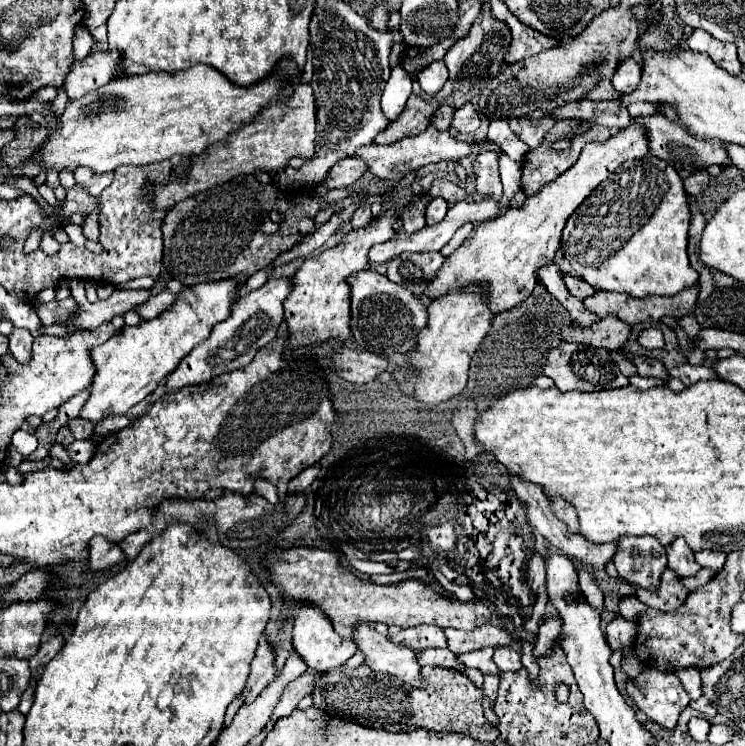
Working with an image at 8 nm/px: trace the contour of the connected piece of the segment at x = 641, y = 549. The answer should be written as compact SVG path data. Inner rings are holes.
M620 536L616 540L618 576L626 582L640 584L644 588L656 588L660 574L666 568L666 550L652 536Z

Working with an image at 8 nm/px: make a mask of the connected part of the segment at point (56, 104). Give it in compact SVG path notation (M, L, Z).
M60 86L58 88L58 95L52 102L52 110L56 112L56 116L58 116L58 119L64 113L67 102L68 102L68 97L65 92L65 89L63 88L63 86Z

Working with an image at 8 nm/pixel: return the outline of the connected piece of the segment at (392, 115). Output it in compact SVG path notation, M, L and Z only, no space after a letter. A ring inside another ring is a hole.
M394 66L382 94L382 110L390 122L394 122L398 114L404 110L410 94L412 94L412 78L406 78L406 74L402 74L402 66Z

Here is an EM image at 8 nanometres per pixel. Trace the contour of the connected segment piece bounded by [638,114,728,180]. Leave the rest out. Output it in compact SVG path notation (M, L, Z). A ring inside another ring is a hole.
M654 114L654 116L646 116L646 118L638 118L638 122L644 128L648 128L650 152L654 156L666 160L670 166L674 166L682 180L688 178L690 174L706 170L710 164L716 164L716 166L726 166L728 164L728 152L726 152L726 148L722 144L712 142L712 140L700 140L700 138L688 134L688 130L680 122L668 120L664 114Z

